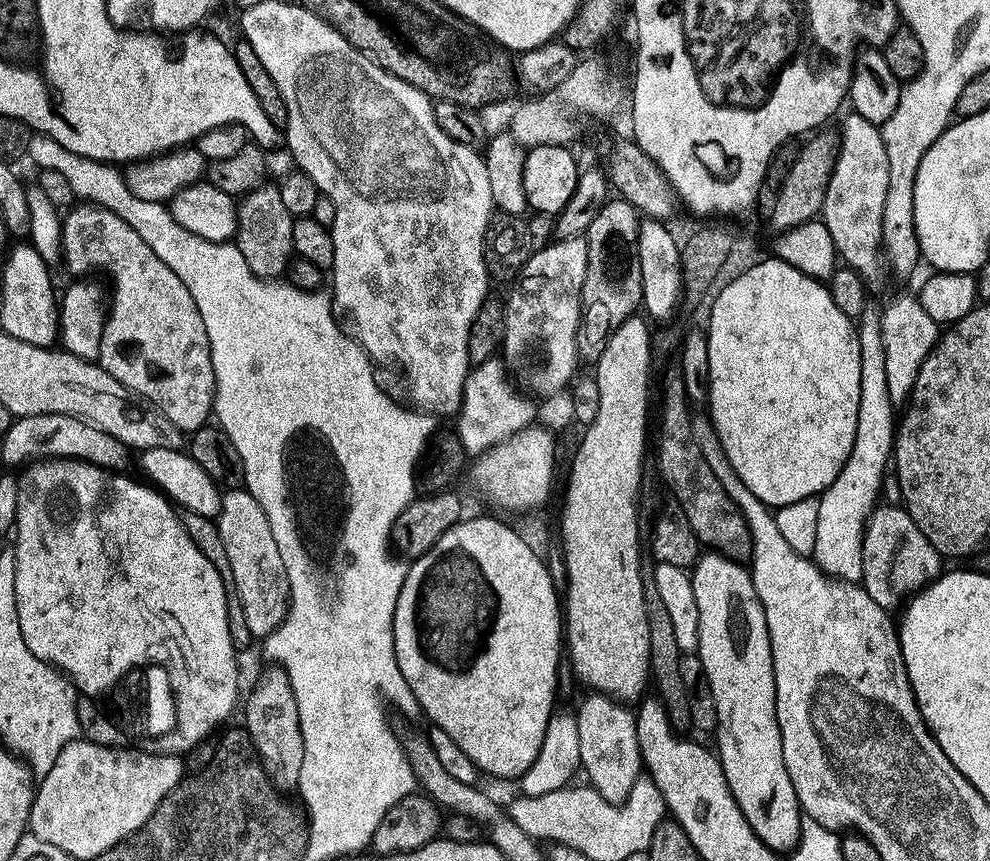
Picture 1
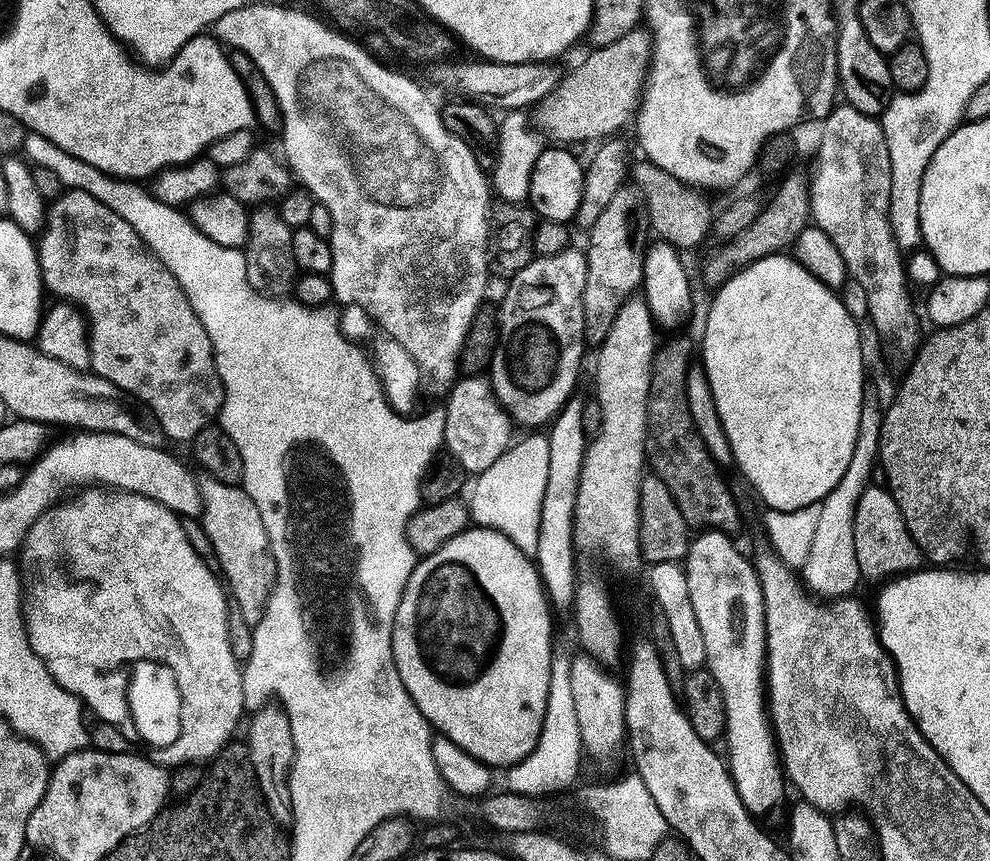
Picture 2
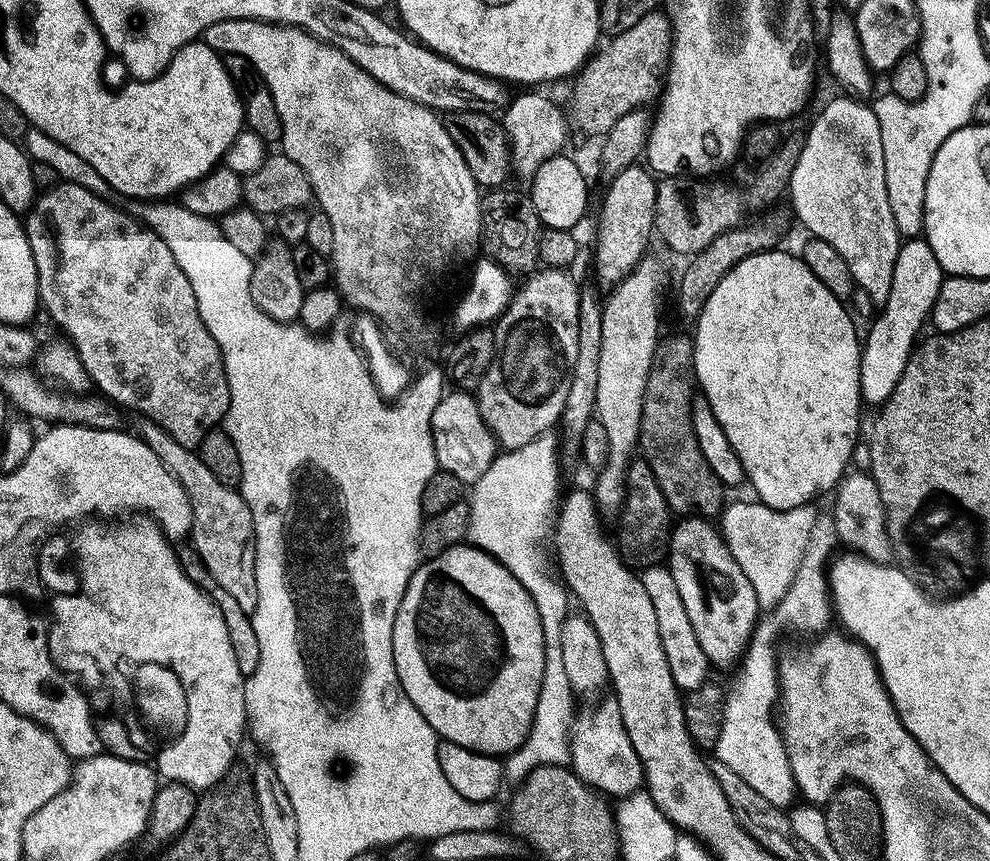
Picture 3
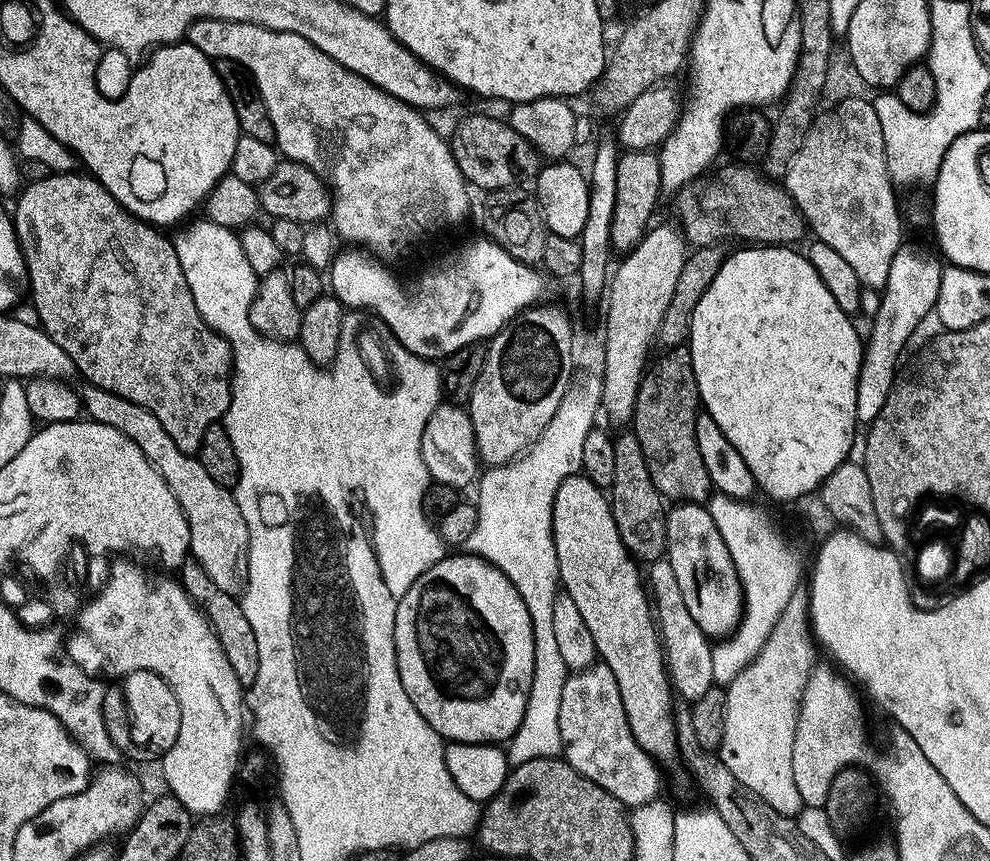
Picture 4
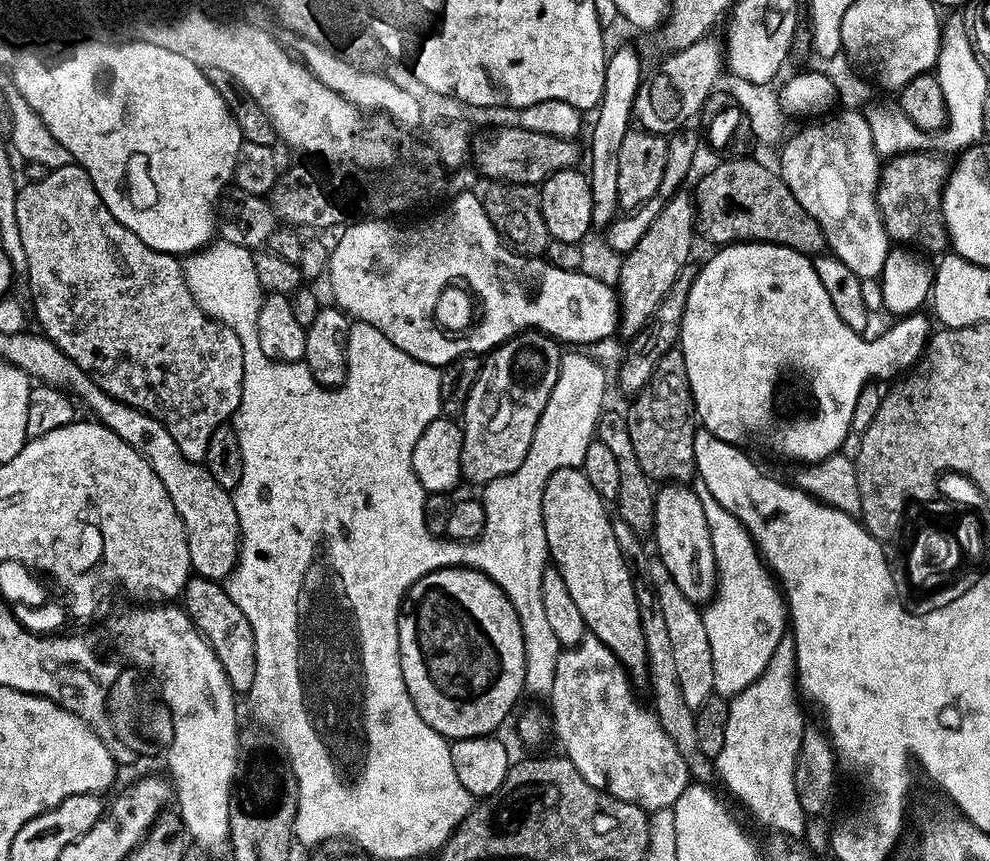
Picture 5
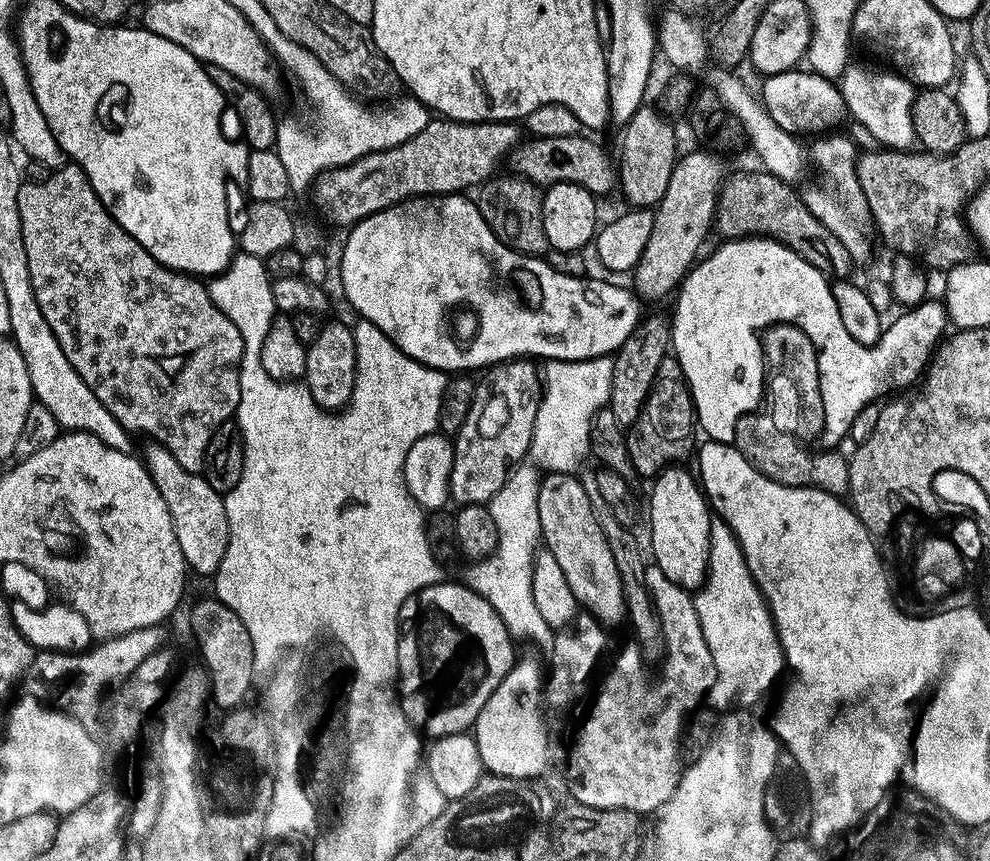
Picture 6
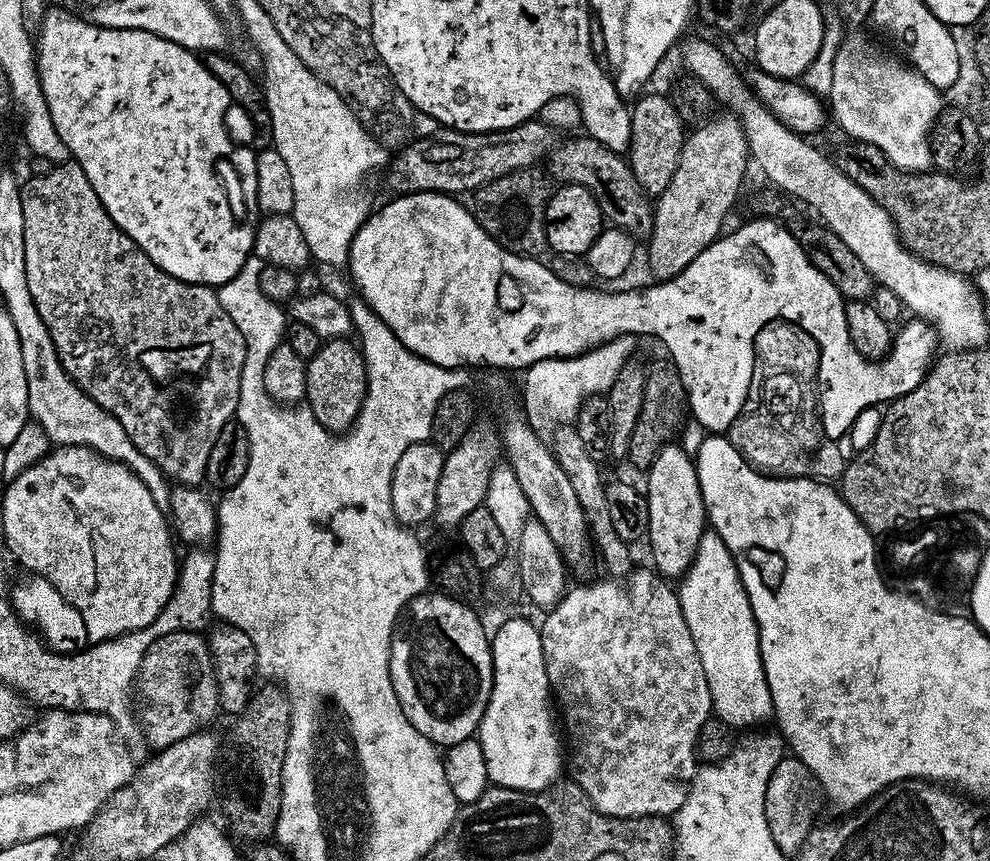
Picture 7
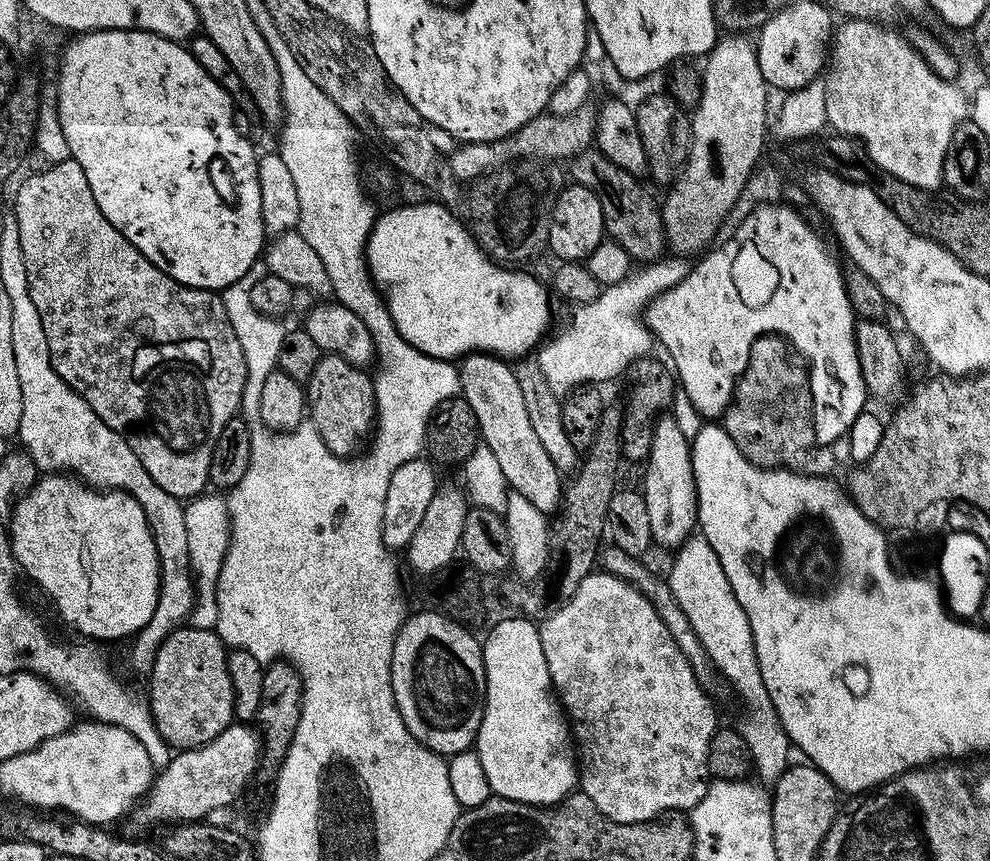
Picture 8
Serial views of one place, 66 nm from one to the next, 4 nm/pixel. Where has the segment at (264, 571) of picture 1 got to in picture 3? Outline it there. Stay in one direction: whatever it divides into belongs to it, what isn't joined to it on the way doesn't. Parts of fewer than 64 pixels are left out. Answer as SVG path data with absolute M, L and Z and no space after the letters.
M145 423L142 439L144 443L158 454L158 458L178 478L178 482L186 490L192 507L192 531L190 541L196 547L204 568L216 579L218 587L229 600L238 602L242 610L253 613L258 602L256 589L256 531L250 510L244 497L234 488L226 487L201 462L193 449L174 442L174 438L166 430L156 424Z

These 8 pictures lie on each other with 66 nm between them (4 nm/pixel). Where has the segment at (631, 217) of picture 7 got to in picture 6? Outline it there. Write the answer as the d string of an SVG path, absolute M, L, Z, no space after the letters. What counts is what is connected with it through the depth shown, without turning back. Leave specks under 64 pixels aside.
M577 134L564 137L548 137L536 136L535 138L525 139L517 144L510 157L511 171L518 176L525 176L530 182L547 186L549 184L561 184L562 182L570 182L582 186L586 190L590 190L593 196L603 198L608 196L618 188L618 164L615 159L608 157L608 152L596 140L591 140L591 135Z

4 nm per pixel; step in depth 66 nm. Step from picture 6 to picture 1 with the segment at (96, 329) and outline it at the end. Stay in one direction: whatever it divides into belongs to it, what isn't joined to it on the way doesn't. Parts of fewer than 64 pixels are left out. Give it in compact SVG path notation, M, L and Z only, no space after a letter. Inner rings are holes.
M80 206L84 208L73 207L68 214L62 220L62 250L63 250L63 263L72 276L84 276L91 267L98 270L102 270L110 274L112 278L112 286L114 288L112 292L112 302L110 298L110 311L107 313L107 320L105 322L105 332L102 334L100 356L98 363L100 367L115 378L117 384L126 386L134 394L138 394L147 400L151 407L157 408L162 414L166 414L166 418L170 418L170 422L174 422L174 426L178 426L181 432L185 434L191 434L197 432L199 428L205 427L209 422L210 417L214 412L214 405L216 402L216 379L214 378L214 366L212 365L212 355L210 354L210 346L206 342L206 328L203 326L202 317L197 312L194 298L191 297L189 290L182 284L182 278L178 278L174 270L170 270L168 266L160 258L158 254L154 253L154 250L150 249L150 246L146 242L142 241L142 238L135 233L134 228L126 223L125 220L120 220L113 212L106 211L105 208L99 206ZM196 352L200 352L200 368L196 368Z

